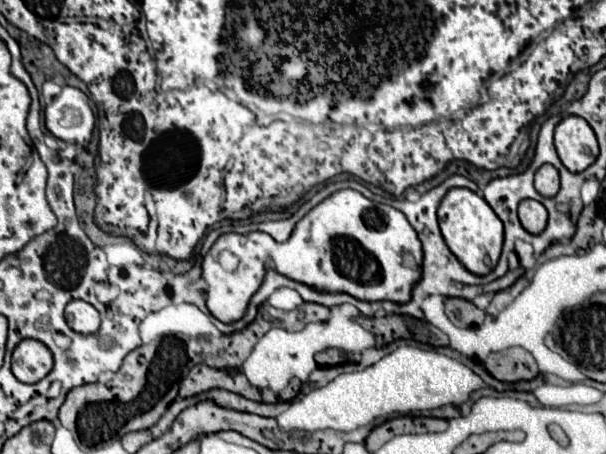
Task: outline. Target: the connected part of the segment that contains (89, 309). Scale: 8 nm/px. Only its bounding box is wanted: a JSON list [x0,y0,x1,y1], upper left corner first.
[65,300,101,334]

